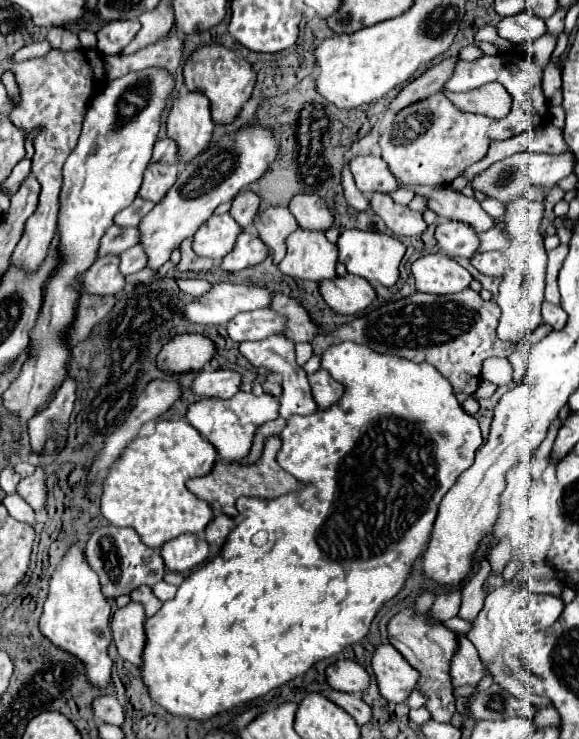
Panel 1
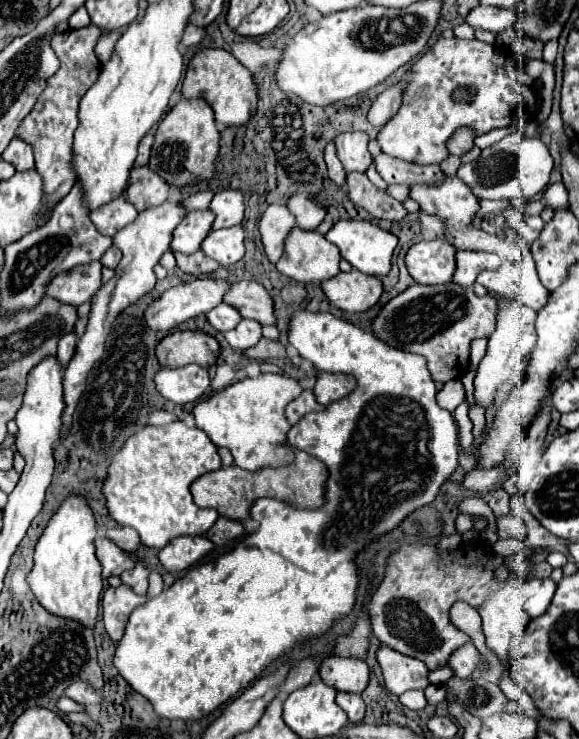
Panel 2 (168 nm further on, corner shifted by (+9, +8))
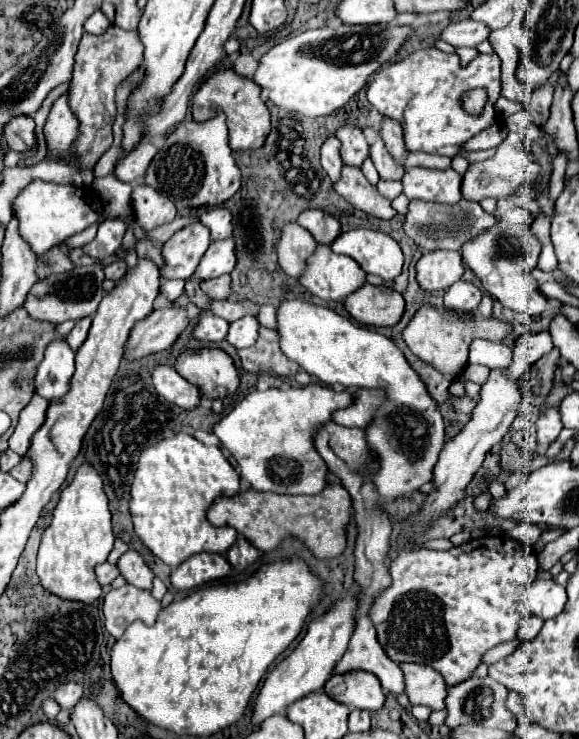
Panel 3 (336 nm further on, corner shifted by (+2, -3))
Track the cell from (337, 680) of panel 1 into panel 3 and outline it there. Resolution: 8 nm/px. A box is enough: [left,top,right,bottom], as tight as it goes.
[324,671,386,711]

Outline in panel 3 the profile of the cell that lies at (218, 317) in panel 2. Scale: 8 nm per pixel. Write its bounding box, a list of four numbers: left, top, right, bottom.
[192,315,228,341]

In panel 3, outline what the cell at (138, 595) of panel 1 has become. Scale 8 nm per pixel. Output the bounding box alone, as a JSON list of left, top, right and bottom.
[116,549,154,589]

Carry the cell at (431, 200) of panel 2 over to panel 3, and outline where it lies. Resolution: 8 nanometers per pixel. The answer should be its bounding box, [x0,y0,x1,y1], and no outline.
[402,167,462,203]

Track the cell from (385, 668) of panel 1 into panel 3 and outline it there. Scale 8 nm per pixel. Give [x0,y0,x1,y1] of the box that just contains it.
[400,663,448,709]

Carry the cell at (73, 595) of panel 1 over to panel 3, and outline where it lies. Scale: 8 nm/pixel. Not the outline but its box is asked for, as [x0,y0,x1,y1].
[36,461,112,603]

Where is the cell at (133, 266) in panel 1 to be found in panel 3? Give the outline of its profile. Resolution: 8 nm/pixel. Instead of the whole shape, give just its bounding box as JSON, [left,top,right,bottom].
[104,261,126,281]

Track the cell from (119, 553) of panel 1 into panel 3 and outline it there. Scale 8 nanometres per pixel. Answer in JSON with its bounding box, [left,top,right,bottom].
[96,561,118,587]

